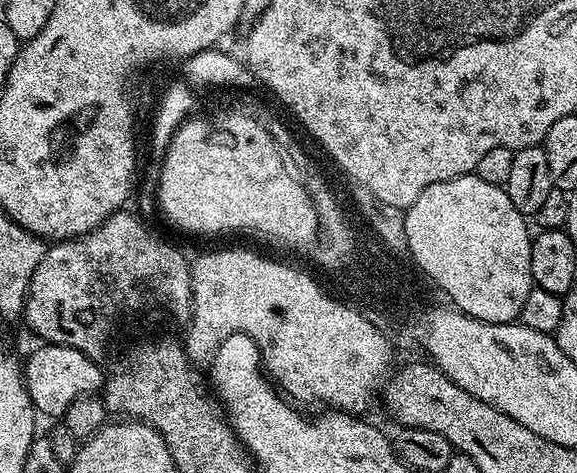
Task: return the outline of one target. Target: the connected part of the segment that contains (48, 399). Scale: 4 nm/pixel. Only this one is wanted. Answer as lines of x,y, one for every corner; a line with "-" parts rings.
43,343
24,362
24,375
26,388
34,402
34,407
39,413
52,418
65,417
67,410
81,396
97,393
103,387
104,375
98,369
98,360
88,356
78,348
64,346
63,344

